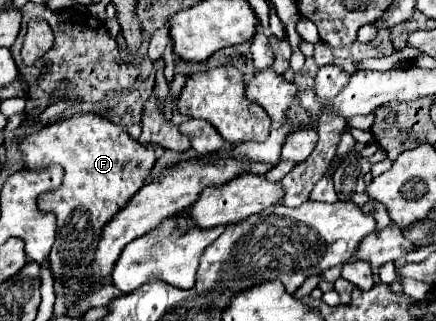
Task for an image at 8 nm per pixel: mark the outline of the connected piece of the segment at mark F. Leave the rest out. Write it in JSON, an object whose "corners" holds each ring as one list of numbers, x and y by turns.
{"corners":[[75,114,67,120,55,122,35,134,29,134,21,142,21,152,27,160,27,168,47,168,51,164,59,164,63,168,63,184,59,190,43,194,39,198,39,210,41,212,51,212,57,218,57,240,53,244,53,250,47,258,47,264,53,272,55,282,61,282,63,288,75,294,73,304,83,300,87,296,87,288,91,286,91,276,89,276,89,266,93,262,93,254,97,250,101,230,103,226,139,192,139,188,145,184,149,178,149,170,153,170,157,156,155,150,145,150,137,140,133,140,127,130,121,126,97,116,97,114]]}

